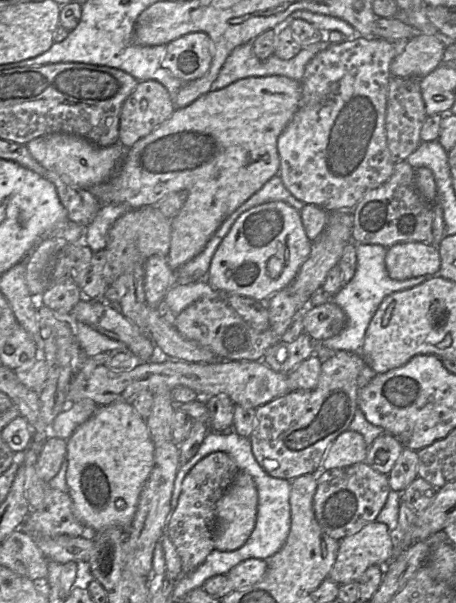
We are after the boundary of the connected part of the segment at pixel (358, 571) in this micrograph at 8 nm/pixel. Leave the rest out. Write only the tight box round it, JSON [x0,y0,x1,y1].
[329,522,396,585]

